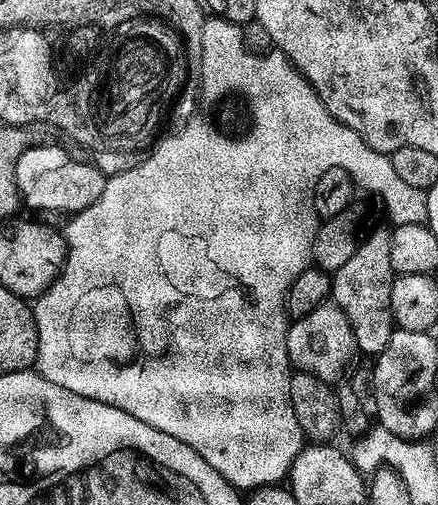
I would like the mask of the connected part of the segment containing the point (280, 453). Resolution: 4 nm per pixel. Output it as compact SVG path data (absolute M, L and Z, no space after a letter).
M217 17L207 18L202 24L201 47L202 95L206 98L206 115L198 115L195 119L188 120L183 125L182 131L168 136L167 139L159 138L145 158L130 165L135 165L135 167L127 166L125 169L122 169L127 169L127 171L122 171L119 175L114 176L111 174L104 185L104 193L100 193L100 197L96 197L96 201L92 201L92 205L88 205L83 211L69 216L70 224L64 227L66 264L62 266L62 272L58 274L58 280L44 294L37 296L32 303L34 320L38 330L38 362L36 370L38 374L44 376L48 381L52 381L52 385L60 385L64 389L72 389L72 393L80 393L80 397L88 397L92 401L100 401L104 405L112 405L113 407L124 409L124 413L132 413L132 417L136 417L156 429L160 429L172 437L176 437L176 441L184 441L184 445L196 449L196 453L200 453L200 457L204 457L204 461L208 461L208 465L212 465L212 469L220 472L233 487L239 489L273 488L275 485L281 484L289 476L291 467L298 459L298 456L302 454L304 448L302 426L300 421L296 421L296 413L292 409L292 401L290 400L292 364L288 357L288 345L286 344L286 328L288 326L286 298L288 297L288 289L292 285L292 281L296 281L296 277L300 277L300 273L304 273L307 267L311 266L314 258L314 242L320 226L320 220L314 208L314 190L316 189L314 171L322 171L322 163L335 163L336 166L342 163L352 163L354 133L351 132L348 125L341 123L332 114L322 98L319 97L314 86L306 80L305 76L298 71L298 68L281 51L274 49L269 53L255 53L251 50L247 44L247 36L239 24L230 23L227 19L219 19Z

